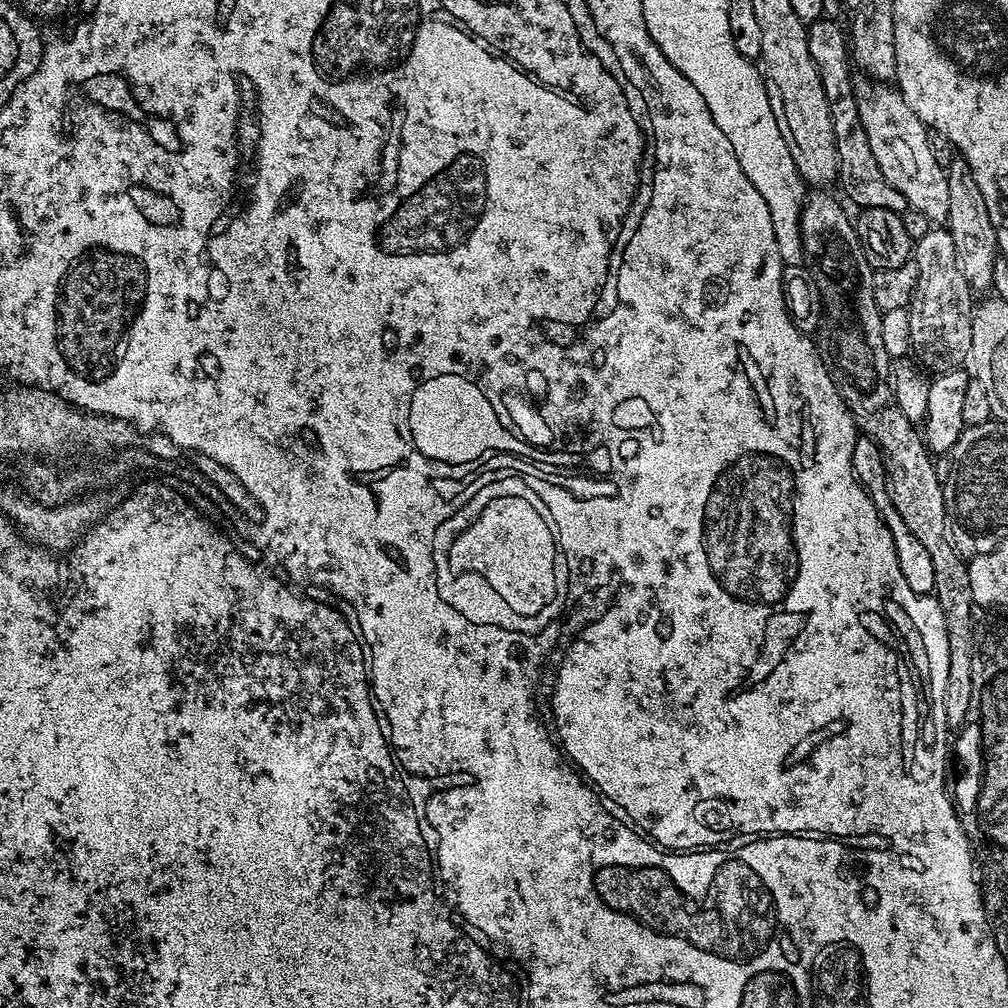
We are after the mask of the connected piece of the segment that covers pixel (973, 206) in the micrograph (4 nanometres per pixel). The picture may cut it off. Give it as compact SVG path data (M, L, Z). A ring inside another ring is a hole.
M962 158L955 159L947 161L946 164L950 186L946 227L950 238L954 238L954 252L958 254L958 264L969 289L976 294L984 291L987 293L992 287L994 262L998 258L996 227L990 222L990 210L986 210L986 198L982 198L982 190L978 190L978 182L974 182L970 166Z

